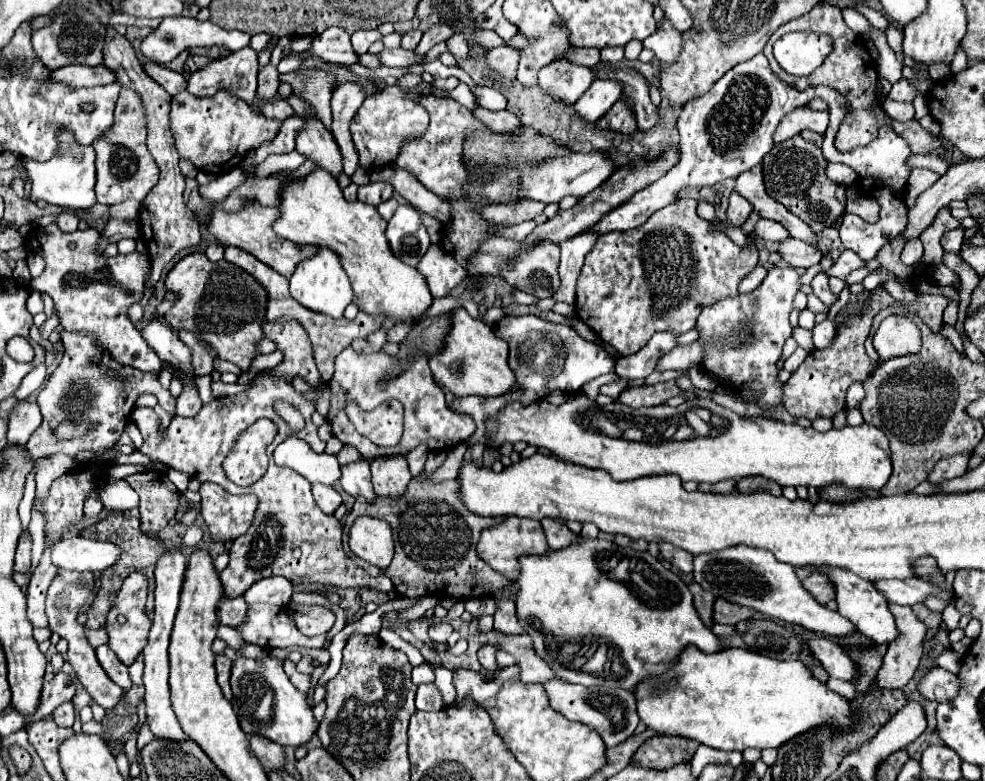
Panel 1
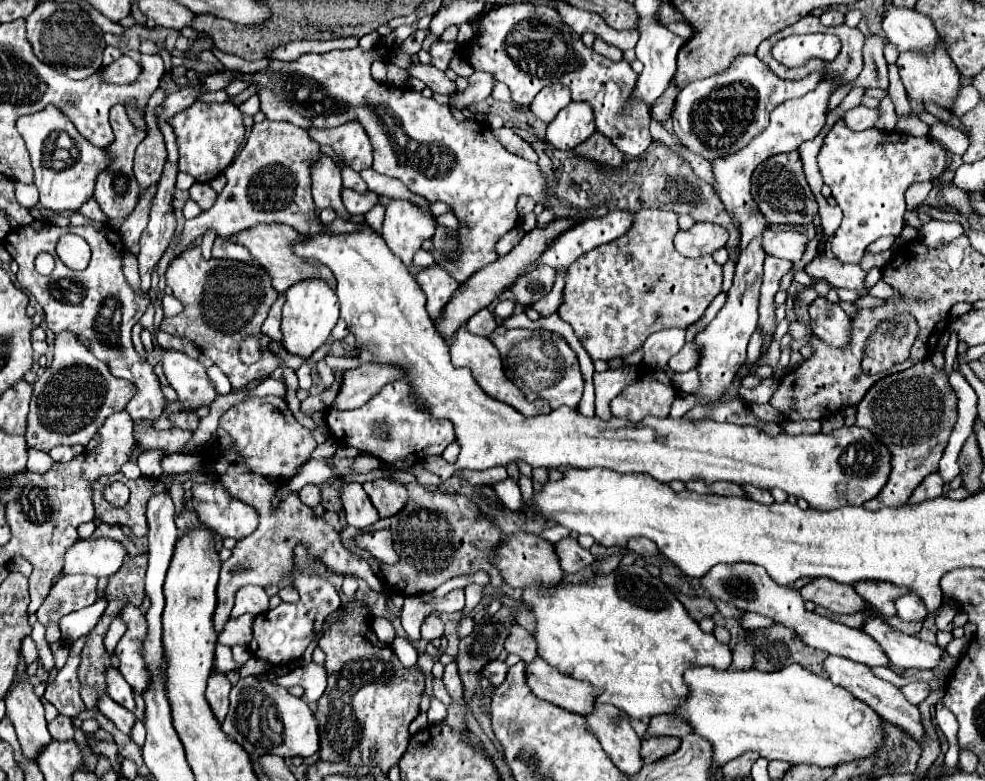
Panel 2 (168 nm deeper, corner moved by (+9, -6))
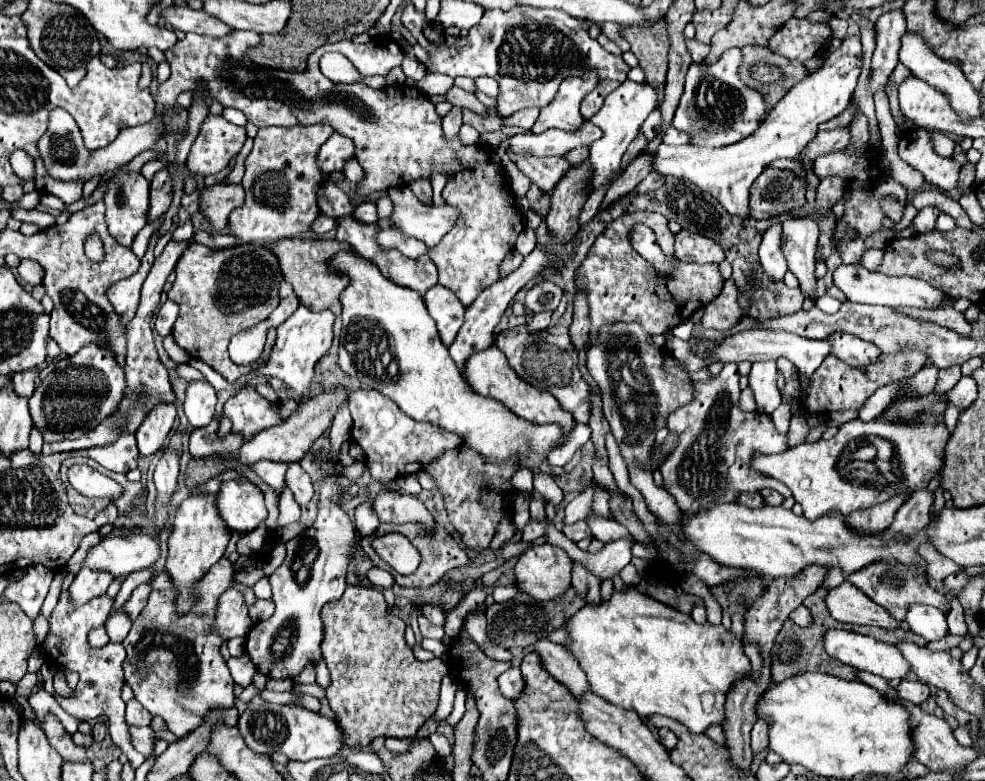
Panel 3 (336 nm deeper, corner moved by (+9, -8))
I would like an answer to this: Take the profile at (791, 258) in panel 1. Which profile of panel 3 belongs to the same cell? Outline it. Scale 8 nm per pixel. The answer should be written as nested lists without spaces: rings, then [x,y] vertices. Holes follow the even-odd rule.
[[[838,265],[832,273],[834,285],[856,303],[868,303],[868,305],[886,305],[886,307],[920,307],[920,309],[934,309],[946,295],[932,287],[930,283],[914,277],[888,277],[876,271],[868,271],[862,265]]]

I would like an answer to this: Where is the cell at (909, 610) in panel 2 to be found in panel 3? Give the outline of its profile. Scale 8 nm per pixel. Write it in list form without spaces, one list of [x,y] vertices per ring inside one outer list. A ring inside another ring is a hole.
[[[910,605],[904,621],[914,633],[922,635],[926,641],[936,641],[948,635],[946,615],[930,605]]]

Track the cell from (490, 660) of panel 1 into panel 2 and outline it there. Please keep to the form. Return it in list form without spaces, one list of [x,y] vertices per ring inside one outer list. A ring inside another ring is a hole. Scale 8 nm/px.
[[[492,661],[490,665],[486,665],[484,669],[484,677],[492,683],[492,685],[502,685],[502,681],[506,679],[508,673],[508,665],[504,661]]]

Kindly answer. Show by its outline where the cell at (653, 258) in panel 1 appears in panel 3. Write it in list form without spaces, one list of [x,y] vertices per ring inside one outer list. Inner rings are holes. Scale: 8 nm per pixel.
[[[630,213],[618,217],[606,227],[604,233],[598,235],[576,273],[576,291],[586,291],[586,301],[590,307],[590,339],[594,339],[598,327],[606,323],[638,323],[648,335],[668,333],[676,325],[690,319],[700,307],[712,303],[722,291],[722,285],[724,277],[720,275],[716,263],[696,265],[682,263],[674,257],[674,233],[668,227],[668,219],[660,213]],[[638,223],[648,225],[656,233],[658,245],[674,265],[674,271],[670,275],[654,271],[652,263],[646,263],[630,247],[630,231]],[[650,271],[654,271],[654,277],[650,275]]]

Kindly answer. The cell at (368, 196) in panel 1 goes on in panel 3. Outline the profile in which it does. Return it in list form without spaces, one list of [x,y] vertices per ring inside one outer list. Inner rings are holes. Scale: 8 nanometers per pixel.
[[[324,181],[322,189],[320,189],[320,213],[328,215],[332,219],[344,217],[344,215],[352,215],[354,205],[350,201],[350,197],[332,181]]]

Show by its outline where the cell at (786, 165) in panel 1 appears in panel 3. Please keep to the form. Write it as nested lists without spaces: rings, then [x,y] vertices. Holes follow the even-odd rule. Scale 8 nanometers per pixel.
[[[766,167],[750,187],[750,215],[772,219],[782,213],[796,213],[806,203],[806,185],[786,169]]]

